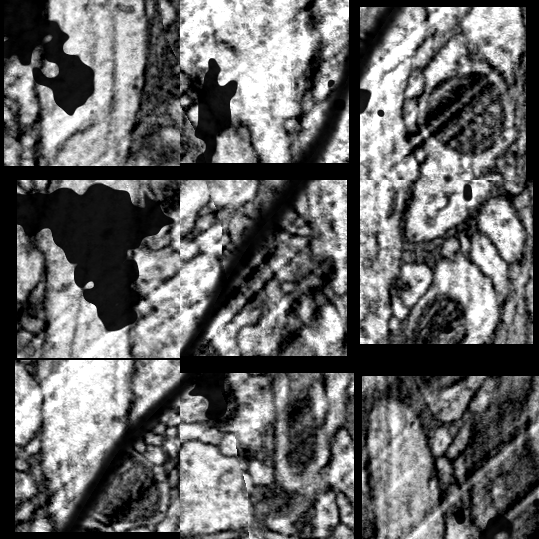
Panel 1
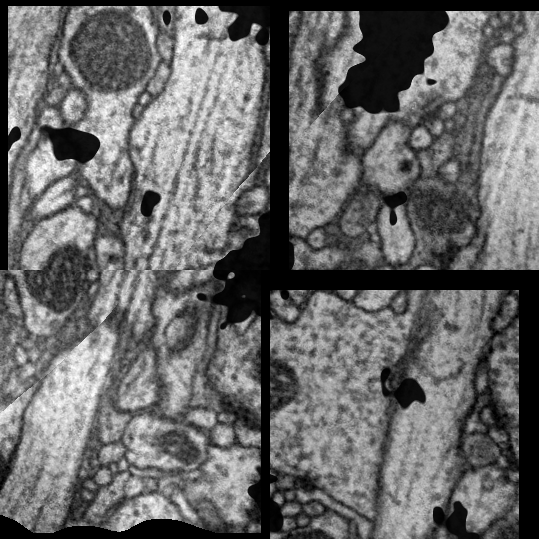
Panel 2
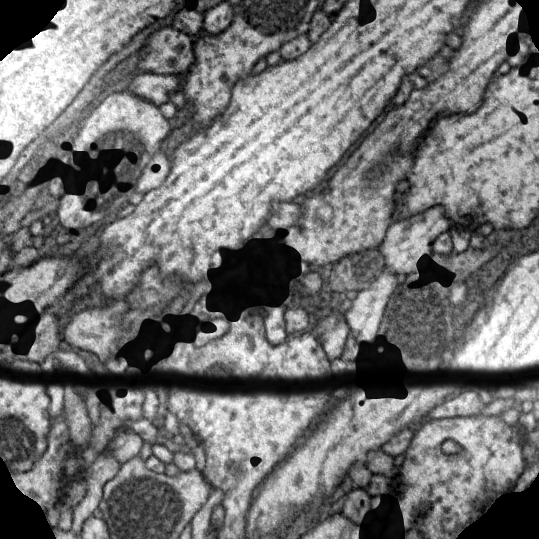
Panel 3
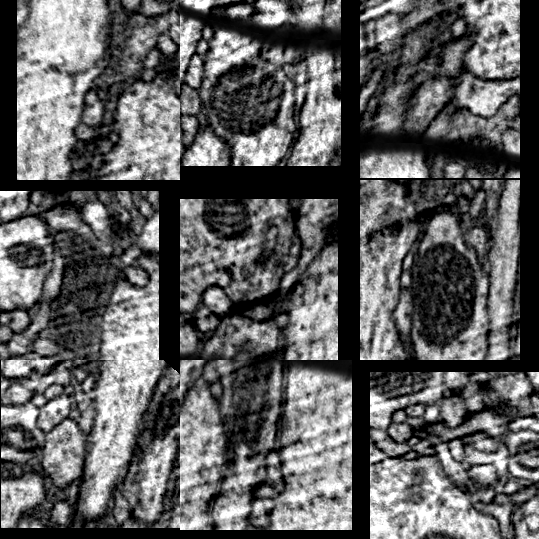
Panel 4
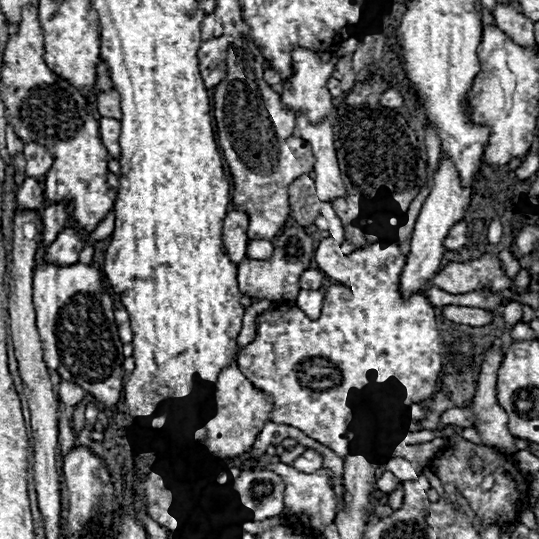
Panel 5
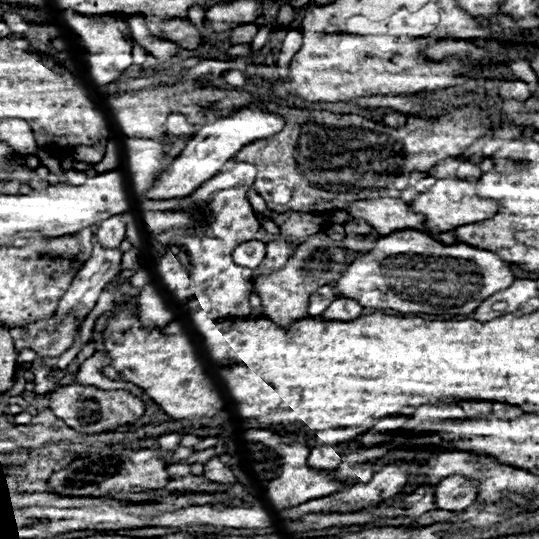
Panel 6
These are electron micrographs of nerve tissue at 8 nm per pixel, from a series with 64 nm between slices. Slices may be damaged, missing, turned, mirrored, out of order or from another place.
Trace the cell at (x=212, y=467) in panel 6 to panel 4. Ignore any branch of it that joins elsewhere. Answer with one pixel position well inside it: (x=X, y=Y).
(x=477, y=237)

